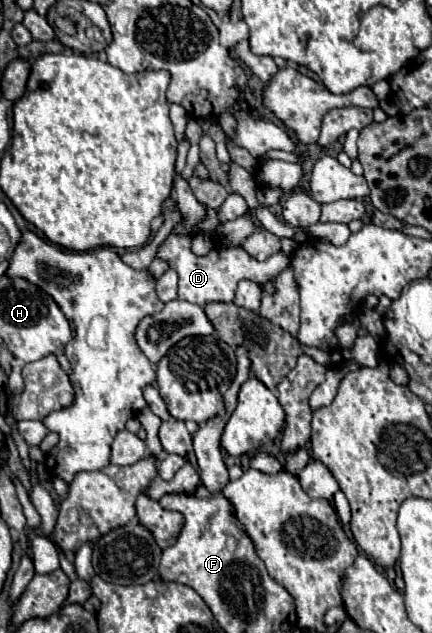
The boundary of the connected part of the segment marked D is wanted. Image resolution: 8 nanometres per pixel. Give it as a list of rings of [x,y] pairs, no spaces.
[[[172,232],[166,238],[166,242],[158,248],[156,256],[162,258],[164,262],[168,262],[168,266],[178,272],[178,298],[200,304],[200,306],[210,304],[210,302],[228,302],[228,296],[234,294],[240,280],[248,278],[252,282],[262,284],[262,282],[266,282],[266,278],[280,274],[290,264],[290,256],[284,252],[278,252],[278,254],[266,258],[264,262],[258,262],[242,246],[220,248],[218,242],[206,256],[196,256],[192,252],[192,238],[194,238],[192,234],[174,234]]]

